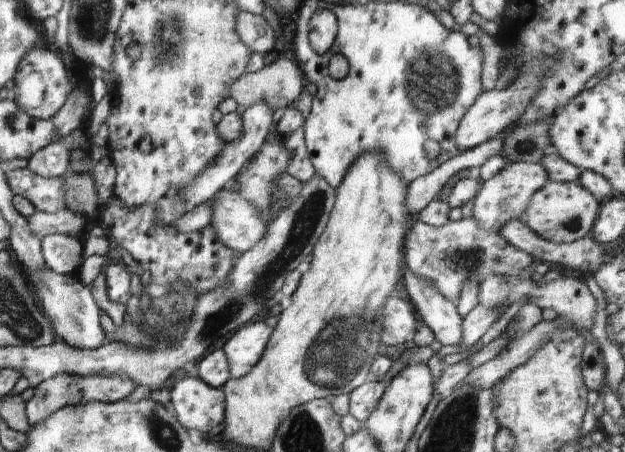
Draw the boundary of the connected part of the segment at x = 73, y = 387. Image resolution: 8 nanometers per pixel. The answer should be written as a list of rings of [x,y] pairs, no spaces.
[[[56,374],[34,387],[34,395],[26,402],[25,413],[30,426],[36,426],[44,422],[50,414],[58,409],[64,409],[68,405],[77,405],[80,402],[95,400],[96,402],[110,403],[128,398],[136,384],[130,378],[122,378],[118,374],[102,376],[94,374],[91,376],[74,376],[68,374]]]

